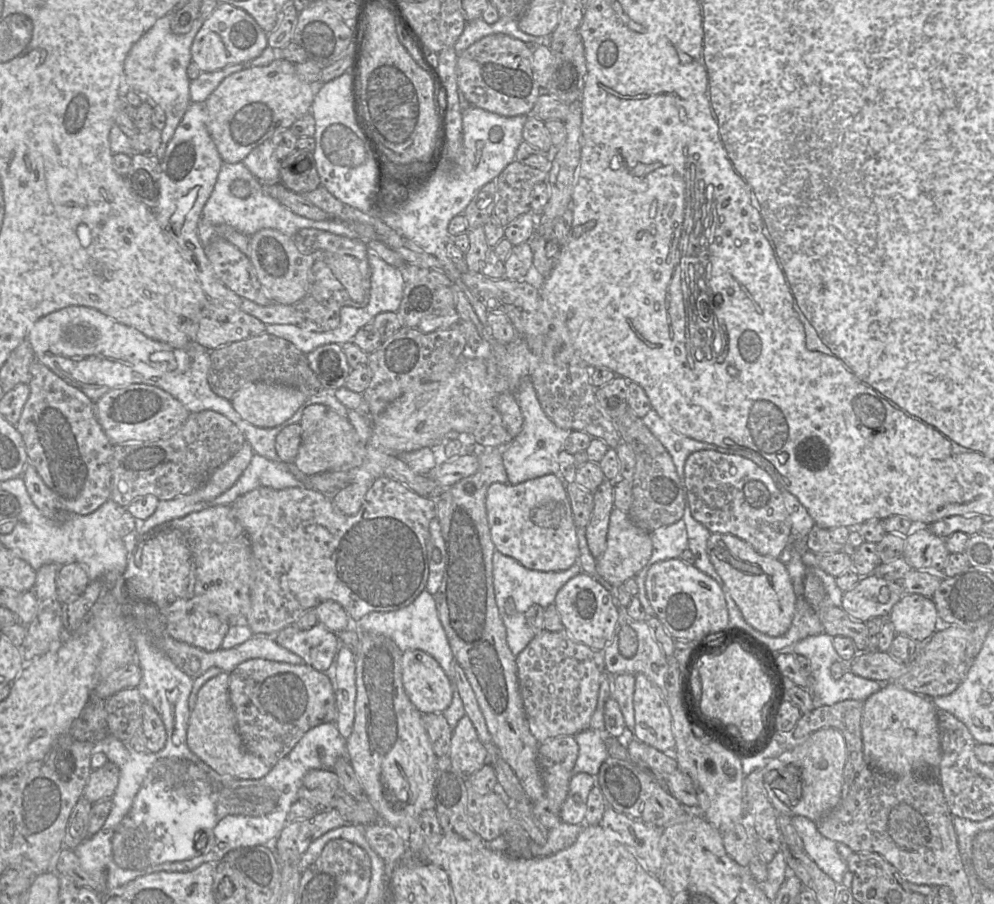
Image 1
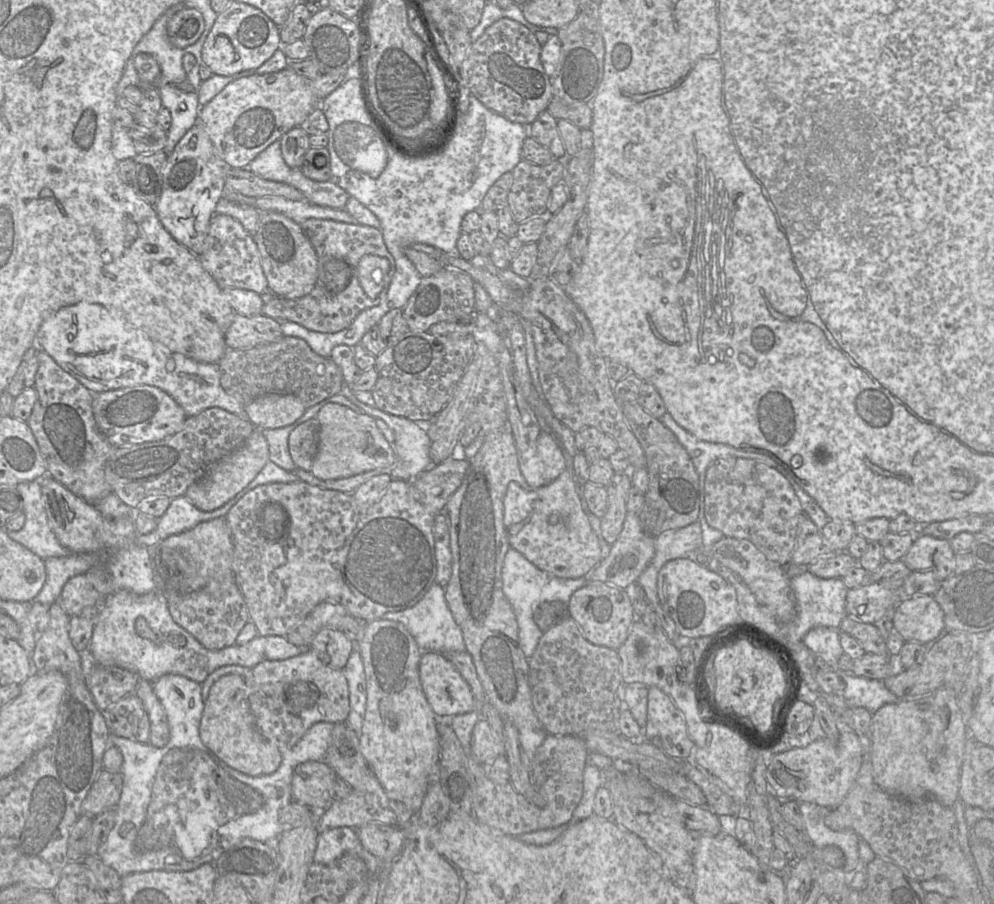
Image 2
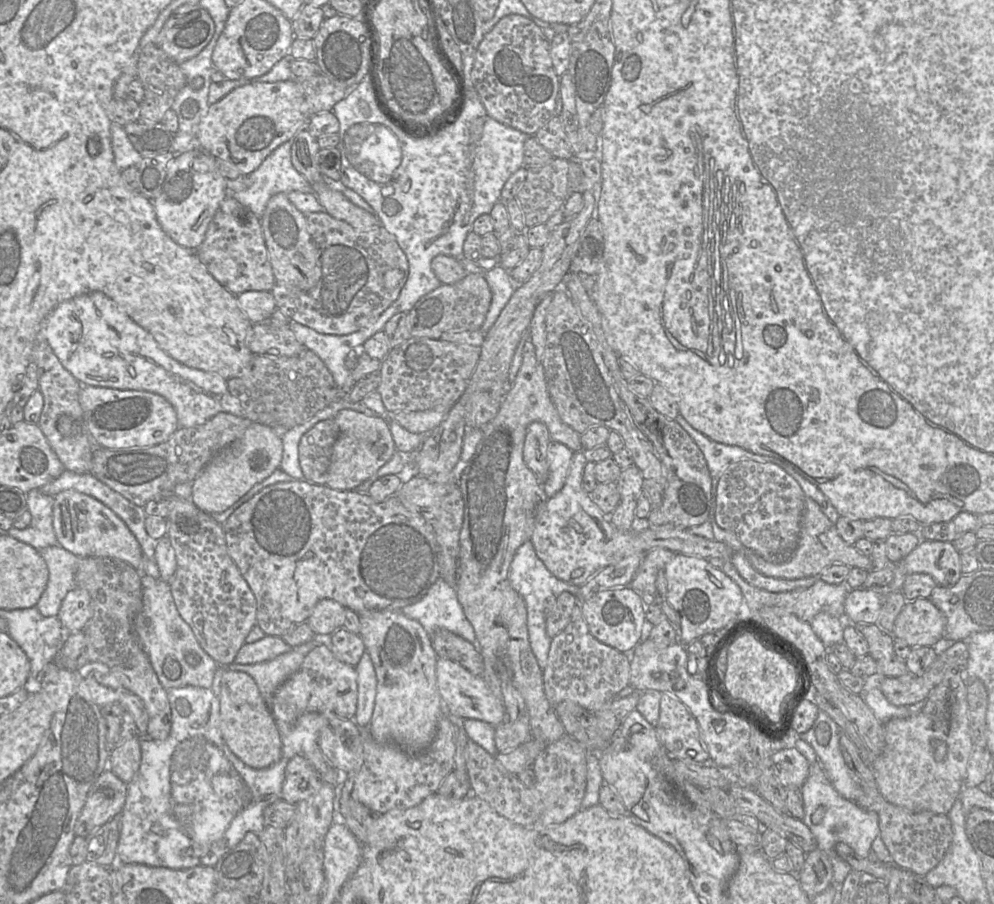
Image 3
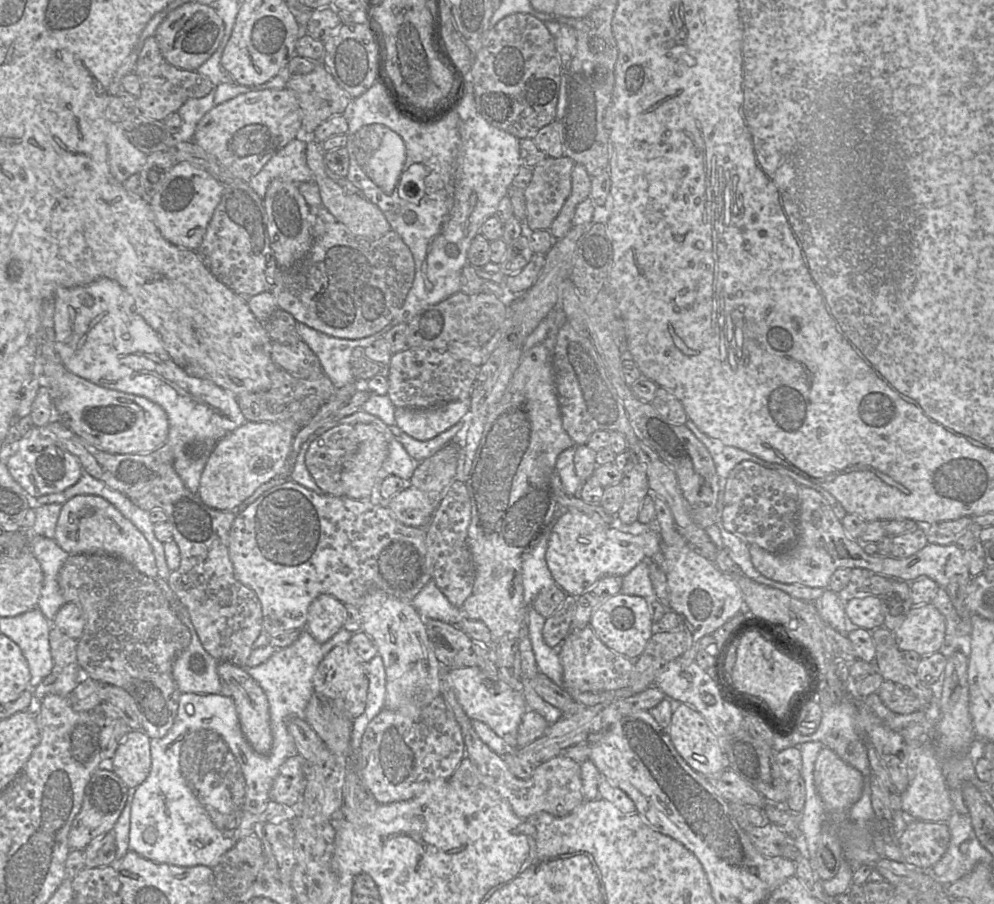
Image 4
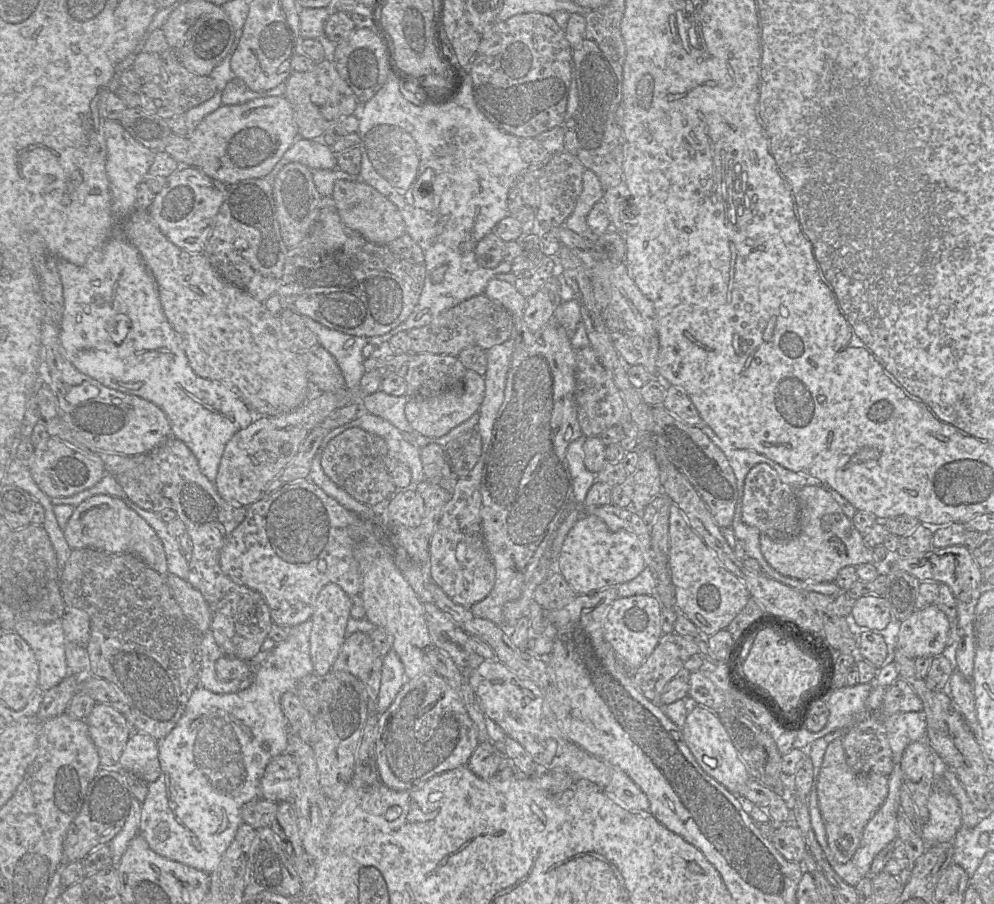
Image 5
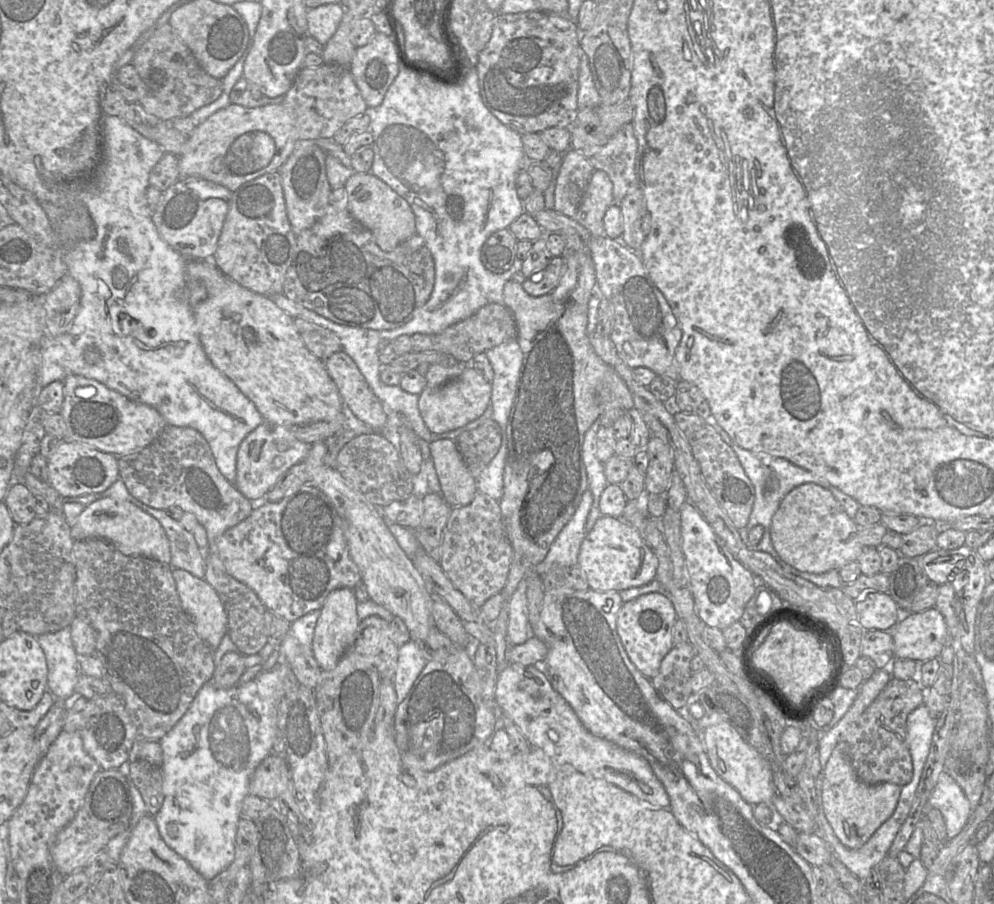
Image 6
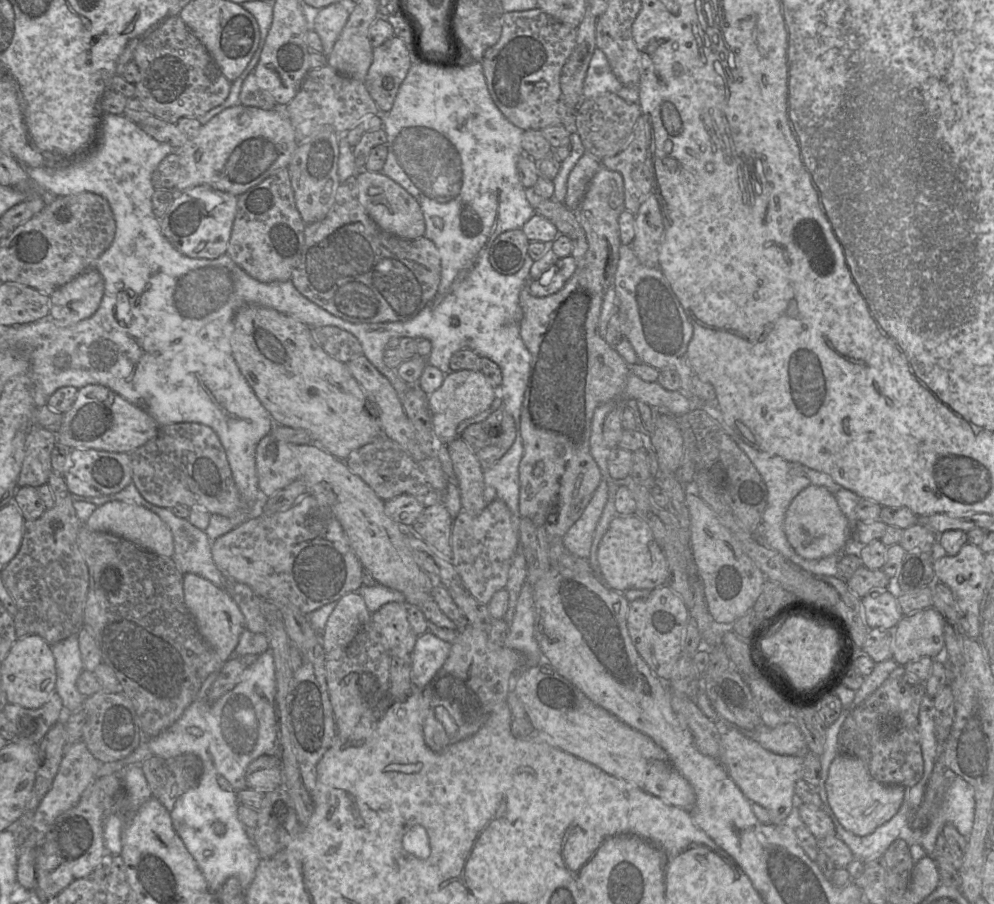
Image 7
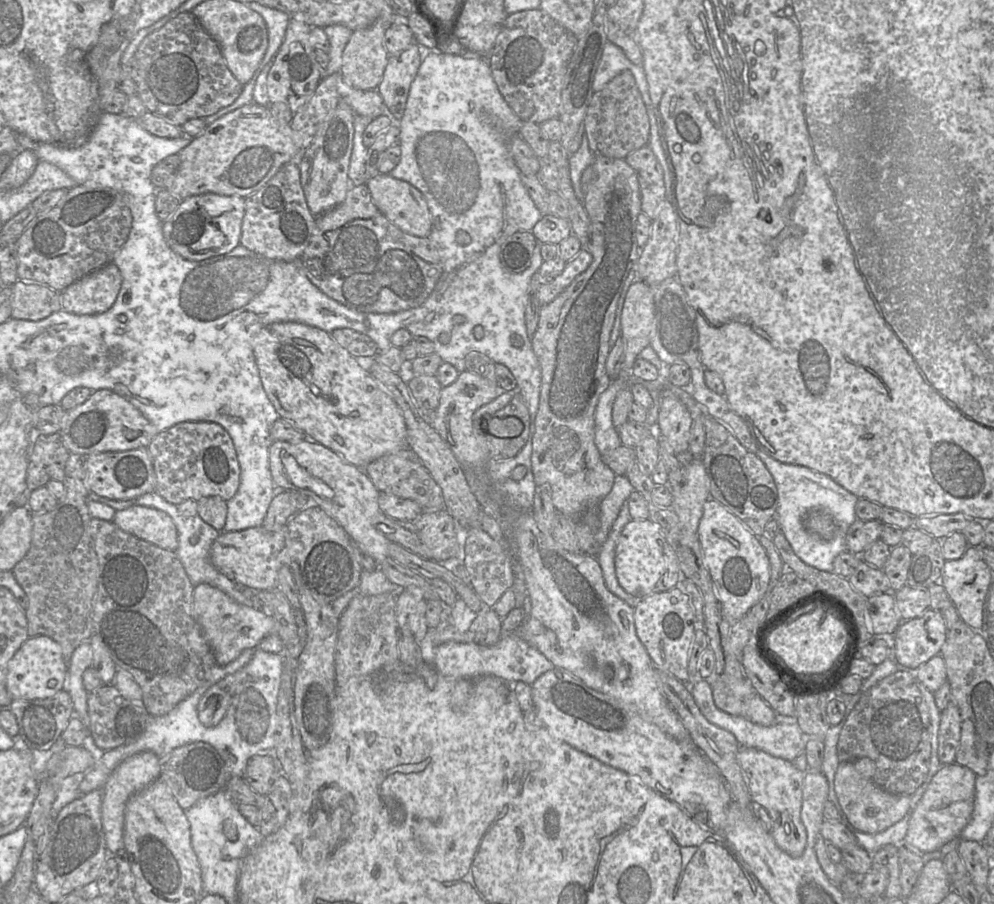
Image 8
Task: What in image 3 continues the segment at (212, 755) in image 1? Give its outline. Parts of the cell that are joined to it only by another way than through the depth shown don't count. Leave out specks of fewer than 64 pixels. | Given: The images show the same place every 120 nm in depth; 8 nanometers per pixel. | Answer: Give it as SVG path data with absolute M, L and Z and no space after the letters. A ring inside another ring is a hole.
M226 670L218 698L221 734L232 753L256 770L269 768L279 762L282 757L280 732L254 679L241 671Z

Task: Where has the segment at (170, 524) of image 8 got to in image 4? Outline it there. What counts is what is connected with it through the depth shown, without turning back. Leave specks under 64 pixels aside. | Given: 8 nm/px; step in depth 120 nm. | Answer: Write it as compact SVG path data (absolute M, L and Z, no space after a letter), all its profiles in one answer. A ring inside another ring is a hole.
M76 495L62 504L54 540L70 555L113 555L131 563L141 573L152 579L158 576L155 556L149 542L130 520L101 496Z

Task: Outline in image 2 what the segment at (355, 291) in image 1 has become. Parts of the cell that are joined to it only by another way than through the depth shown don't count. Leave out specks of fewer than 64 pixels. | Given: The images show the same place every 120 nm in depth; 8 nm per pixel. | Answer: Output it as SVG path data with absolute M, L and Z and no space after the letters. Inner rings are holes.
M364 255L358 264L358 279L365 294L375 299L384 287L388 287L391 277L389 261L376 255Z

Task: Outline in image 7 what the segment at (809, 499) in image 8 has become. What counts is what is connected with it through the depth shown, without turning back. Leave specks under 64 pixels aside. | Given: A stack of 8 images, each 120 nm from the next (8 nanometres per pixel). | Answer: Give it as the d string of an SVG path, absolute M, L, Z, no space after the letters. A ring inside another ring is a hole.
M734 438L734 441L740 447L740 449L749 457L755 468L760 473L767 487L767 504L762 516L762 523L765 525L766 529L766 545L774 550L777 550L792 563L798 565L800 568L806 570L807 572L817 575L839 576L838 563L845 553L837 552L831 556L814 560L804 559L803 557L799 556L789 544L785 535L785 515L792 500L804 488L809 485L819 485L825 487L836 498L837 503L841 511L848 519L850 528L853 532L856 525L858 524L857 505L862 498L859 497L856 493L836 483L830 475L824 472L817 471L804 464L790 461L773 454L758 451L757 449L750 447L738 438Z

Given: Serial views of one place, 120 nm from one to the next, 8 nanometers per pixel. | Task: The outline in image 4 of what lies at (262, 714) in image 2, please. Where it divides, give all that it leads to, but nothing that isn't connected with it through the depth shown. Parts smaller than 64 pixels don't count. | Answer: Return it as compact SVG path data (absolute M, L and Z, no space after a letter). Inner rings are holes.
M349 642L334 646L320 662L314 676L314 692L331 700L342 699L351 717L356 719L364 713L369 687L366 663L363 662Z

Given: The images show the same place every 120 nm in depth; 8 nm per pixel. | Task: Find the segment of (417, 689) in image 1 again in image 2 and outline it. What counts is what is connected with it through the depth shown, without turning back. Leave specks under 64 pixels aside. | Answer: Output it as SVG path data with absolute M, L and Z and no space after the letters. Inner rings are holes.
M423 652L419 676L426 698L440 720L476 711L470 686L442 653Z

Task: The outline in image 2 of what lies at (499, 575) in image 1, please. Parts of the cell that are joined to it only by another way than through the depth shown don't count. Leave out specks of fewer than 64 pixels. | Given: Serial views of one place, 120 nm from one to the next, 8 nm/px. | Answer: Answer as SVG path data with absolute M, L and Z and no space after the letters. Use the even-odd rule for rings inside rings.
M510 548L505 555L501 579L503 593L511 604L518 623L519 645L525 657L528 659L536 650L539 640L543 635L543 632L533 620L535 609L543 602L552 603L561 601L567 604L575 591L588 584L589 575L578 579L561 579L554 577L538 569L521 553Z

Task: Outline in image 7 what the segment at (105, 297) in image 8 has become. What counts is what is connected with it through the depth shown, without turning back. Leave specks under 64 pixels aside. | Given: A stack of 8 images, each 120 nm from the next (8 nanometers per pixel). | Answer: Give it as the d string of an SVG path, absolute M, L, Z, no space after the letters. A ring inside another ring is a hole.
M89 269L49 295L49 316L61 326L70 326L89 318L98 310L104 289L100 272Z

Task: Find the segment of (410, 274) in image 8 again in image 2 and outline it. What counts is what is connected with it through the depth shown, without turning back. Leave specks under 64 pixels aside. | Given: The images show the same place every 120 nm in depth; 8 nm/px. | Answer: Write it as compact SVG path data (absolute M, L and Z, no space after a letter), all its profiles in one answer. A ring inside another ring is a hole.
M309 218L300 226L317 255L317 281L306 296L298 299L280 298L283 321L298 323L312 331L336 333L348 328L362 311L387 300L388 287L384 287L378 297L371 299L365 294L358 279L358 264L364 255L386 258L391 266L389 277L395 272L394 258L385 245L380 229L317 218Z

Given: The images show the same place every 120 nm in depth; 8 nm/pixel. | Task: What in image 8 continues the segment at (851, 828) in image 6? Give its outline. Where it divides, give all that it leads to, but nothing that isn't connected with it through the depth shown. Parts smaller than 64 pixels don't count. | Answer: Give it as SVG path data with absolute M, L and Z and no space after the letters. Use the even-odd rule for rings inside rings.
M865 757L840 762L834 778L839 810L852 828L869 834L884 831L900 821L906 815L911 802L911 795L887 792L874 782L873 776L874 763Z

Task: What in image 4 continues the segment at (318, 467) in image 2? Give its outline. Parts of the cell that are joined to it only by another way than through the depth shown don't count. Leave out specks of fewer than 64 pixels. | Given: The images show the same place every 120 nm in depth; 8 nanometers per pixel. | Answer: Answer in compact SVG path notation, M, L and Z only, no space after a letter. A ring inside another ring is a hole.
M371 424L354 425L359 447L342 471L345 495L358 500L370 499L377 474L388 456L385 436Z

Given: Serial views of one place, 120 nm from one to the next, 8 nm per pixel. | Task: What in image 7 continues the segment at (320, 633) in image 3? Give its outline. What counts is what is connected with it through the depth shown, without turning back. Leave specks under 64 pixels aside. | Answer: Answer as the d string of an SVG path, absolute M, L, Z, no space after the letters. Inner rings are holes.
M358 591L347 593L337 600L321 632L325 660L339 659L370 617L371 613Z

